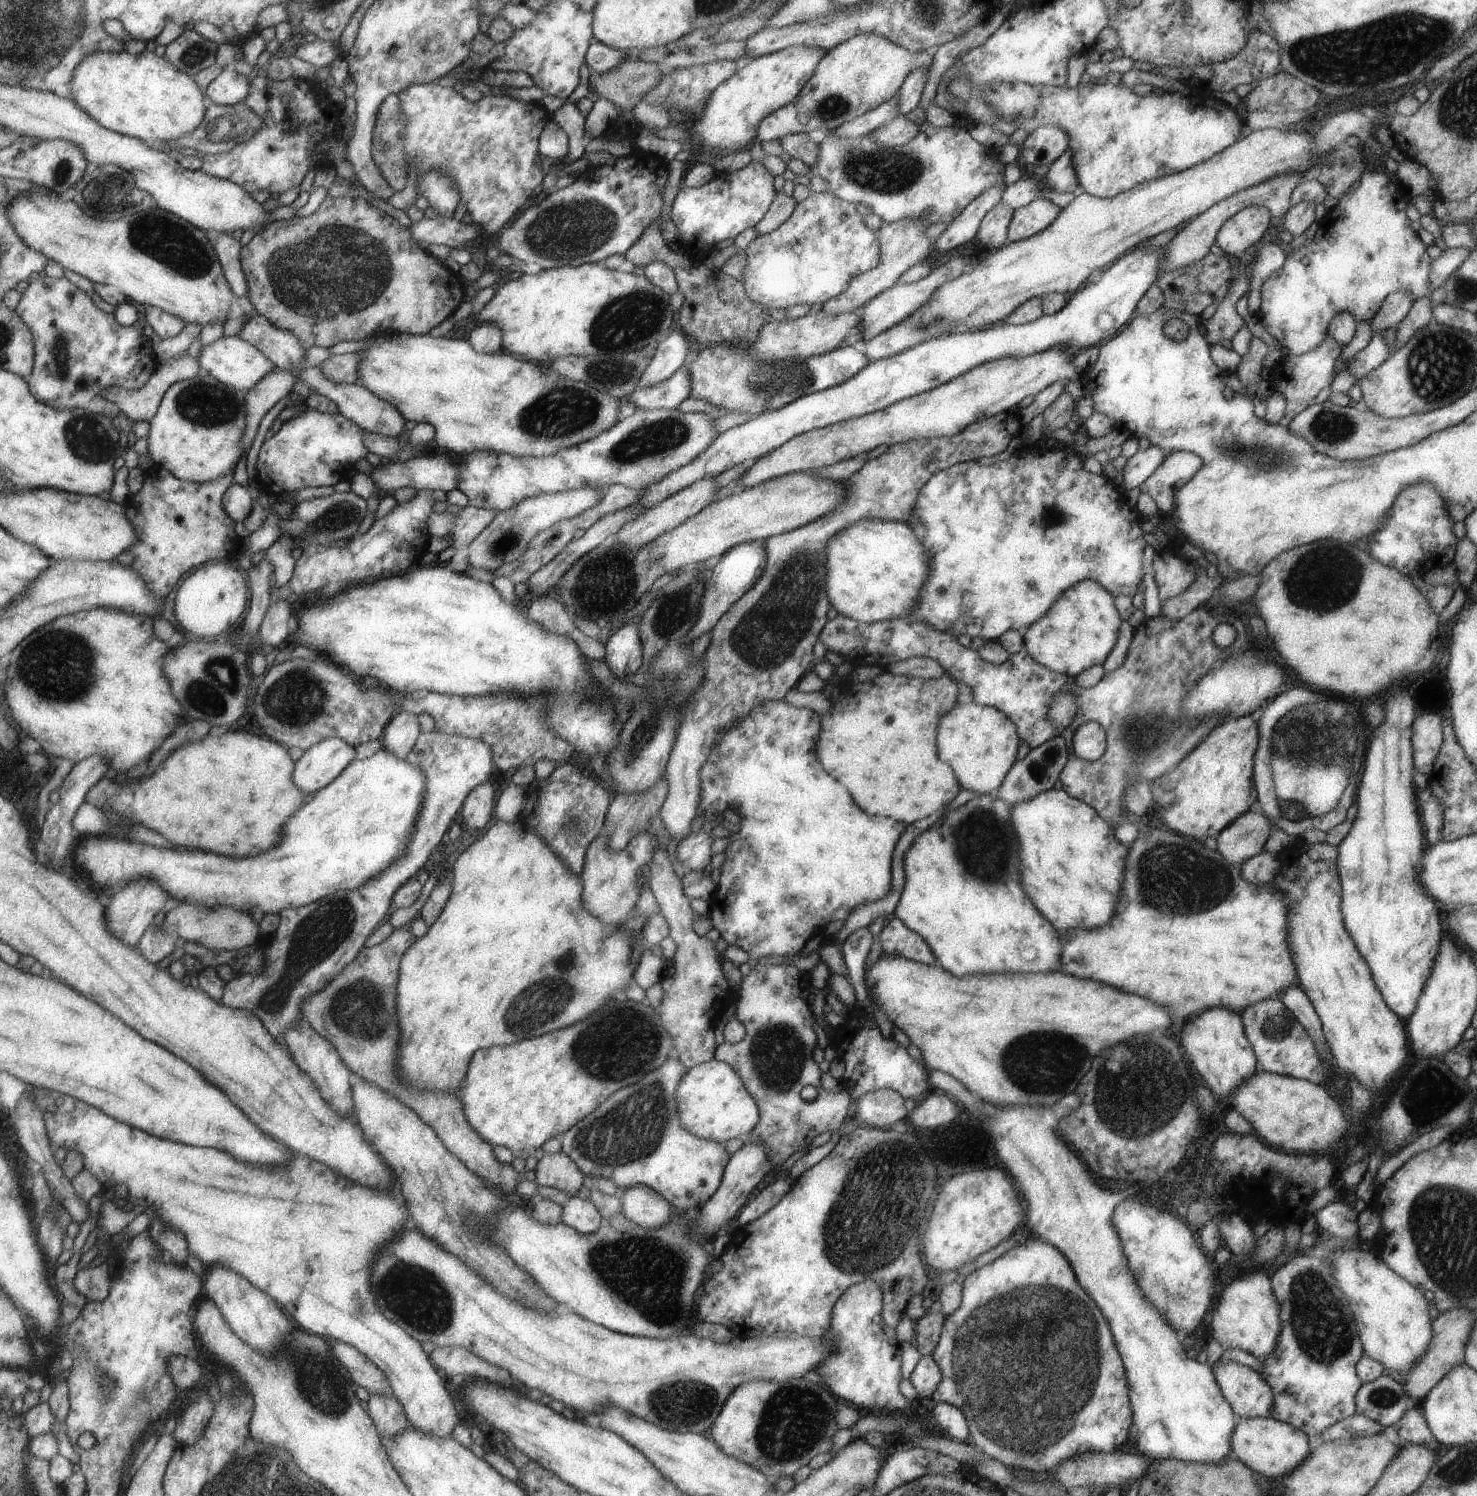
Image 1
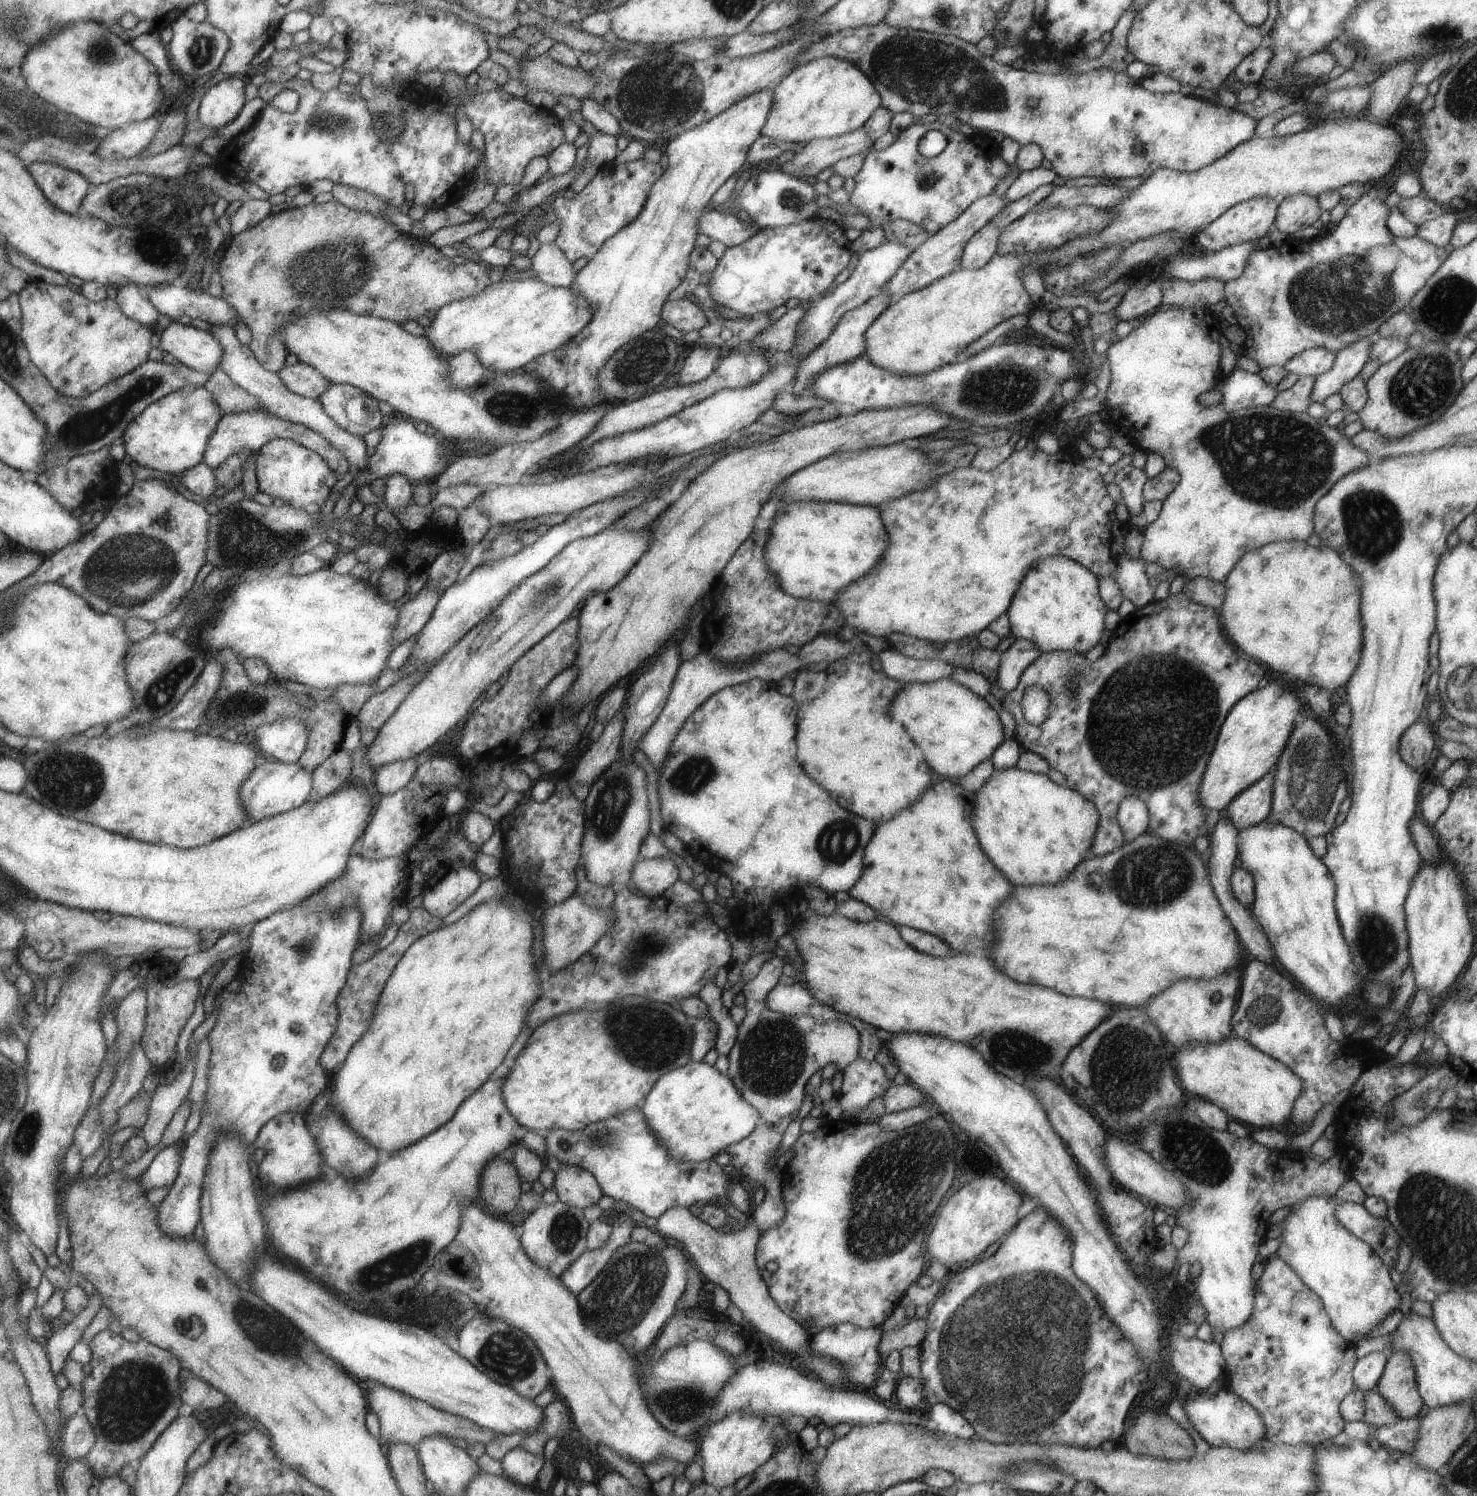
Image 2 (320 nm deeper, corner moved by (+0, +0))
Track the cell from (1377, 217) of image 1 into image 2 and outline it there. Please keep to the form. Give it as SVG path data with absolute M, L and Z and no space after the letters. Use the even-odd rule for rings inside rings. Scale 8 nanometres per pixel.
M1369 188L1352 204L1333 231L1318 236L1311 243L1291 244L1289 250L1281 248L1251 251L1243 272L1224 284L1224 298L1237 311L1237 326L1244 332L1245 340L1240 353L1250 358L1260 368L1284 366L1292 356L1305 349L1321 347L1336 353L1348 344L1377 335L1383 322L1401 312L1413 293L1439 265L1447 254L1443 247L1412 237L1396 237L1386 225L1389 209L1383 200L1389 192L1383 188Z

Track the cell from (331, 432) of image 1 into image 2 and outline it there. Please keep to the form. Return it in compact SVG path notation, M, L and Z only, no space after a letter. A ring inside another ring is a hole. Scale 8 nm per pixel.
M273 439L255 453L258 492L272 498L281 498L284 504L289 504L297 510L301 508L309 516L320 510L333 484L337 482L337 474L319 454L296 444L293 440Z

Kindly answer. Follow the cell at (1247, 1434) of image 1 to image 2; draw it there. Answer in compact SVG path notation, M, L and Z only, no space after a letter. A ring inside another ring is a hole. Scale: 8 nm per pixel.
M1226 1387L1213 1396L1205 1391L1194 1390L1185 1396L1182 1408L1193 1429L1209 1447L1229 1446L1233 1450L1249 1450L1251 1444L1265 1438L1265 1424L1253 1406L1240 1400Z

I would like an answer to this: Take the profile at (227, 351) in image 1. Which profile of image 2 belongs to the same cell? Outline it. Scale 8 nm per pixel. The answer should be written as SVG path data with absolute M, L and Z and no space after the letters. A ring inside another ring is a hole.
M172 320L160 337L160 347L175 362L183 363L197 372L217 372L223 360L223 344L210 331L183 326Z

